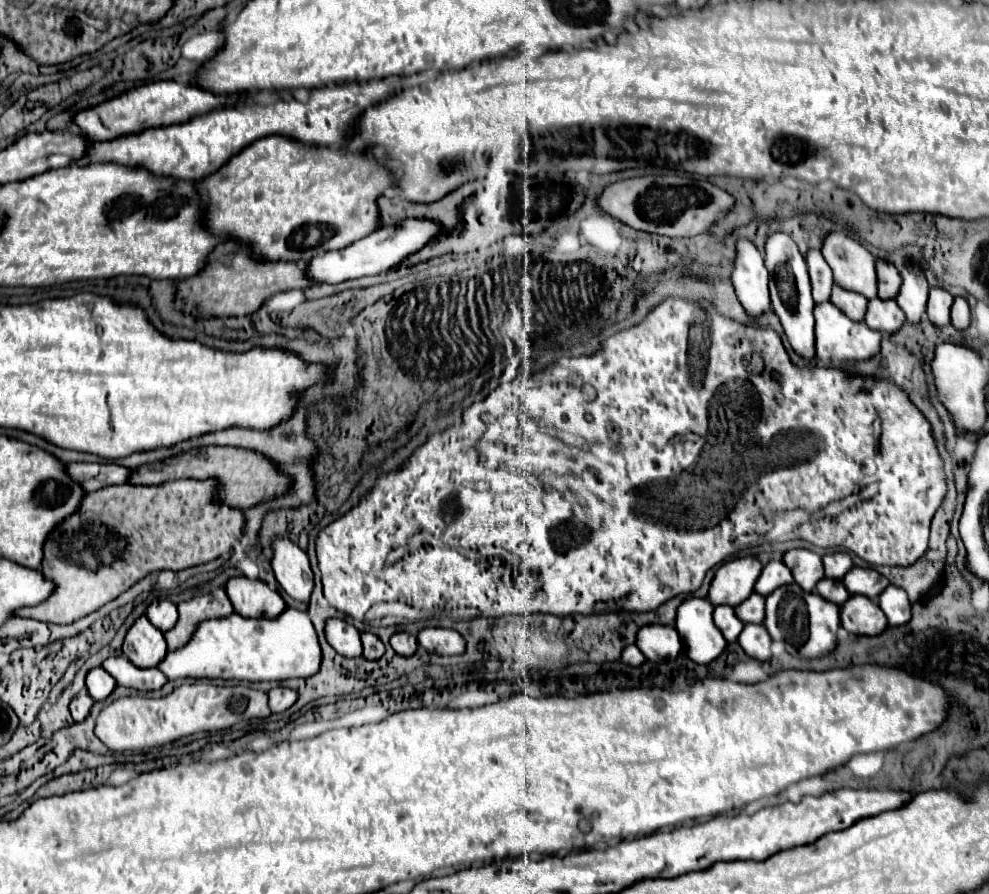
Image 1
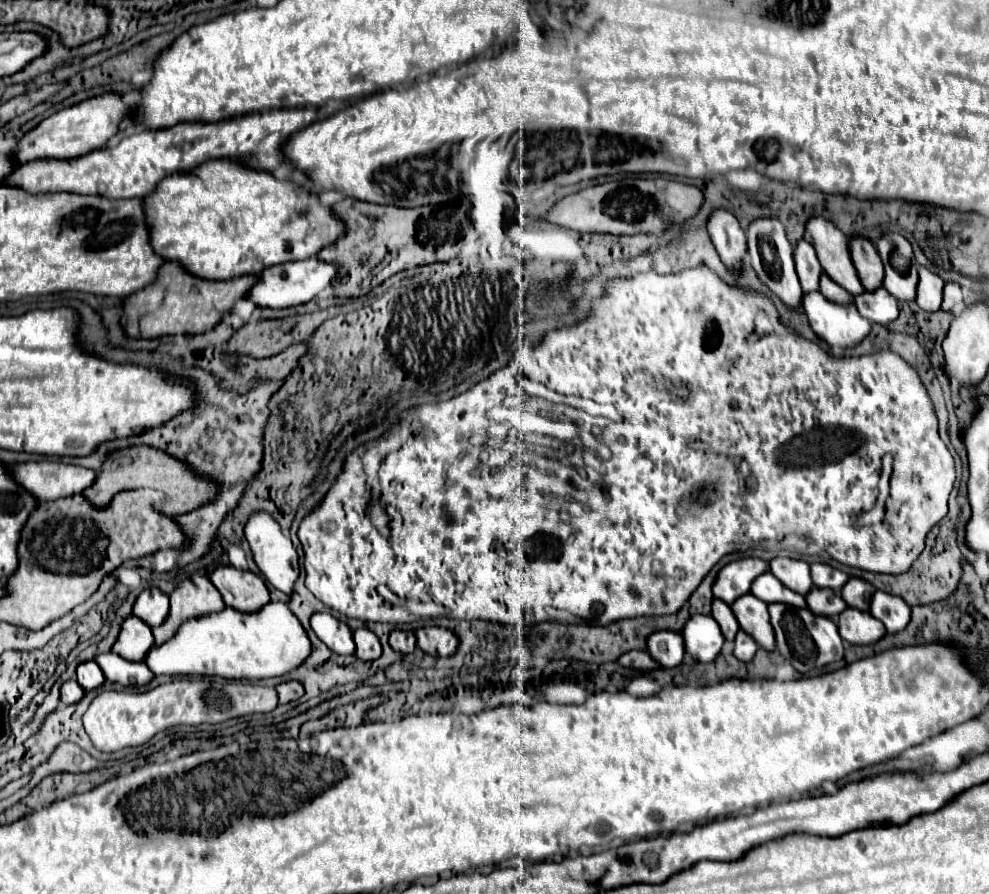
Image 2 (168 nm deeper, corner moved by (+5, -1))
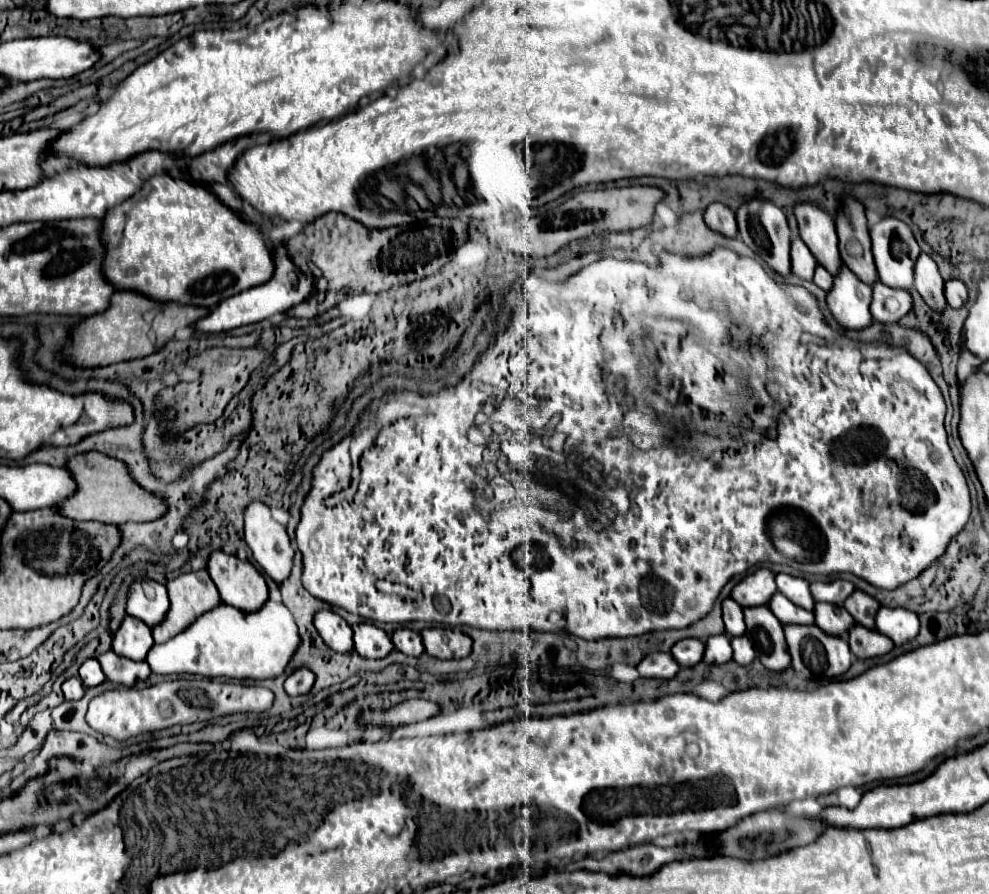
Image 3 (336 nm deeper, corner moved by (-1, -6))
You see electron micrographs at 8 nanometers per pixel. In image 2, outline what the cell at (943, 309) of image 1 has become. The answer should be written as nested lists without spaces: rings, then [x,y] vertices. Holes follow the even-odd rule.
[[[919,267],[919,285],[917,285],[917,305],[925,311],[939,311],[941,309],[941,295],[943,295],[945,281],[931,273],[927,267]]]

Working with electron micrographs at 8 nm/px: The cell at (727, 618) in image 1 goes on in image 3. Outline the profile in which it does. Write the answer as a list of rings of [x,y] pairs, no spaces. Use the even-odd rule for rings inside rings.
[[[731,598],[723,600],[723,622],[725,622],[725,634],[729,634],[729,636],[743,636],[745,634],[743,608]]]

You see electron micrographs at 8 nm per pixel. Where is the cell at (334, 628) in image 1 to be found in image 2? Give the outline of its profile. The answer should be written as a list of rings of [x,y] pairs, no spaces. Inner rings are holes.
[[[315,613],[311,617],[311,629],[331,651],[335,651],[339,655],[355,653],[351,629],[337,617],[333,617],[331,613]]]

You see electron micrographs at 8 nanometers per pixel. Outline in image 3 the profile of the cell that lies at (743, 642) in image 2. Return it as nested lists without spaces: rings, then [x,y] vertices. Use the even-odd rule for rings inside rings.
[[[747,636],[731,638],[731,646],[733,646],[733,660],[741,666],[749,666],[757,656],[753,650],[753,642]]]

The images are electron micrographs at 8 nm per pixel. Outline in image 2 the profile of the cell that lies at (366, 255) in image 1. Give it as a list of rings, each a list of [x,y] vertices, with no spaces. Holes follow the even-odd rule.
[[[315,257],[267,267],[261,271],[259,281],[251,287],[245,299],[253,301],[257,307],[269,307],[269,309],[285,309],[301,305],[311,301],[319,291],[323,291],[331,283],[331,277],[335,277],[335,269],[331,269],[331,265],[323,265],[323,261],[315,261]]]

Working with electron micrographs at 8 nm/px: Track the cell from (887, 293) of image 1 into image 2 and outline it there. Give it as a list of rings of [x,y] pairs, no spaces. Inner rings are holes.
[[[851,237],[849,253],[851,253],[851,261],[855,265],[861,285],[867,291],[875,291],[877,287],[881,287],[885,273],[883,273],[883,265],[875,245],[865,237]]]

